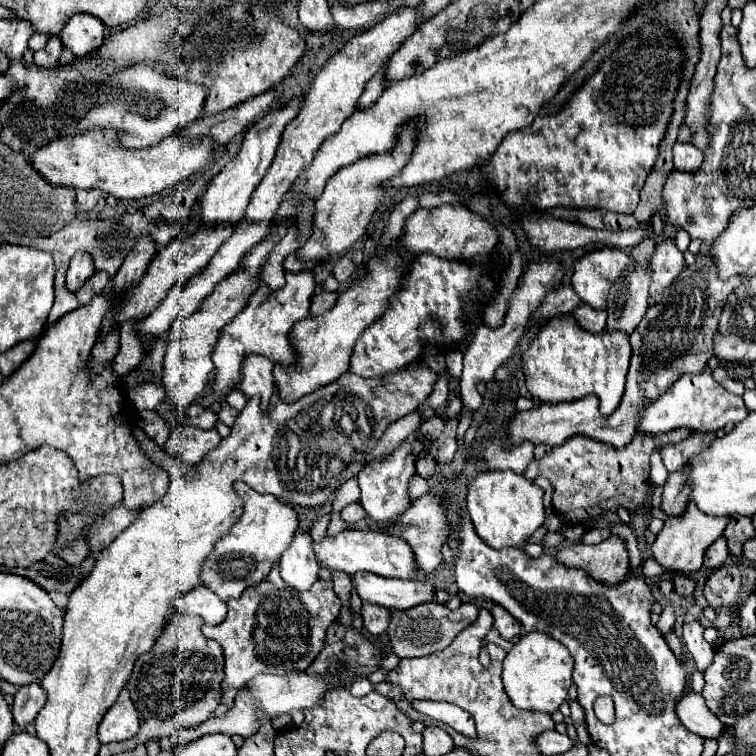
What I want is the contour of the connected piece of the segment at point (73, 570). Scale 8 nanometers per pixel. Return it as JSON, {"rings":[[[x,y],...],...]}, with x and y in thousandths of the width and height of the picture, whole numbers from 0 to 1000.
{"rings":[[[58,739],[40,747],[40,750],[16,750],[13,755],[48,769],[63,784],[71,782],[71,784],[93,787],[111,769],[106,747],[77,750],[77,747],[69,747],[69,745],[58,742]]]}

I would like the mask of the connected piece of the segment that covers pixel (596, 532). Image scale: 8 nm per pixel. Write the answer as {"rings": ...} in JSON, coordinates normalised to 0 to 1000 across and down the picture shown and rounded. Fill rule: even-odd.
{"rings":[[[780,700],[780,702],[775,702],[775,705],[772,705],[770,716],[772,716],[772,718],[778,718],[778,721],[786,721],[786,718],[799,716],[804,708],[810,708],[804,700]]]}

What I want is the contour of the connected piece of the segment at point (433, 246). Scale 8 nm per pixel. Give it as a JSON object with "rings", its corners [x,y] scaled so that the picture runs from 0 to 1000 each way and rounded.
{"rings":[[[582,271],[574,276],[553,276],[540,287],[532,313],[537,329],[545,337],[571,335],[585,343],[616,343],[622,345],[630,337],[648,337],[659,321],[656,300],[638,284],[619,279],[608,271]]]}

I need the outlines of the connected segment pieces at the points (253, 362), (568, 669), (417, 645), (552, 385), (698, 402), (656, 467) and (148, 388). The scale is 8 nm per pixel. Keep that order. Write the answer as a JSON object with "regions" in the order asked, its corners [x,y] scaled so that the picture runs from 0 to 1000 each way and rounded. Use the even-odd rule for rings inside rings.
{"regions":[[[[325,472],[325,483],[320,483],[320,504],[315,515],[331,528],[336,522],[347,525],[347,544],[354,541],[354,530],[362,520],[362,499],[360,499],[362,478],[352,478],[349,472]]],[[[704,835],[690,840],[688,848],[672,861],[667,872],[664,885],[667,914],[685,938],[733,943],[738,940],[741,930],[749,927],[751,922],[751,911],[757,906],[757,885],[759,872],[741,848],[730,845],[722,837]]],[[[569,795],[537,808],[519,808],[513,843],[526,869],[558,869],[590,858],[595,848],[611,832],[616,832],[630,816],[632,816],[632,803],[627,798],[611,798],[603,808],[595,808],[590,800],[579,800],[577,795]]],[[[757,417],[728,419],[706,443],[701,459],[690,470],[696,512],[706,528],[717,533],[762,530],[775,522],[794,525],[796,549],[807,549],[823,522],[833,483],[833,451],[820,438],[780,440],[765,430]]],[[[939,493],[907,496],[907,499],[899,499],[868,530],[849,538],[841,573],[873,575],[873,573],[892,570],[897,565],[913,565],[918,573],[947,570],[947,567],[955,567],[960,560],[979,560],[981,554],[987,554],[989,546],[992,544],[987,541],[981,525],[963,520]]],[[[868,597],[865,604],[862,604],[862,628],[860,628],[860,636],[862,636],[862,642],[878,642],[881,631],[884,631],[884,623],[881,623],[876,607],[873,607],[873,599]]],[[[190,507],[169,515],[169,528],[183,544],[204,544],[217,530],[217,515],[206,507]]]]}

